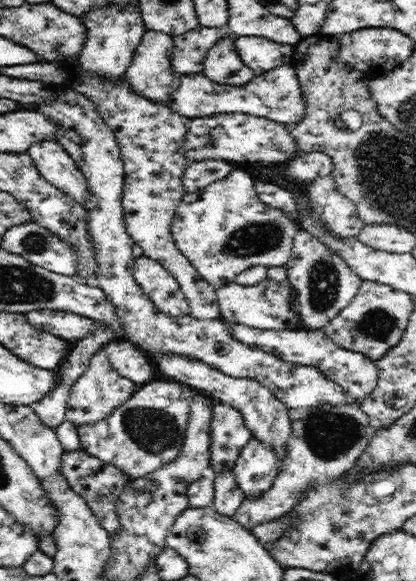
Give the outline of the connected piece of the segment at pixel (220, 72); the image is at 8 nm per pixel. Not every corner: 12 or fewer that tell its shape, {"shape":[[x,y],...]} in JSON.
{"shape":[[227,35],[208,49],[202,73],[223,85],[255,77]]}

